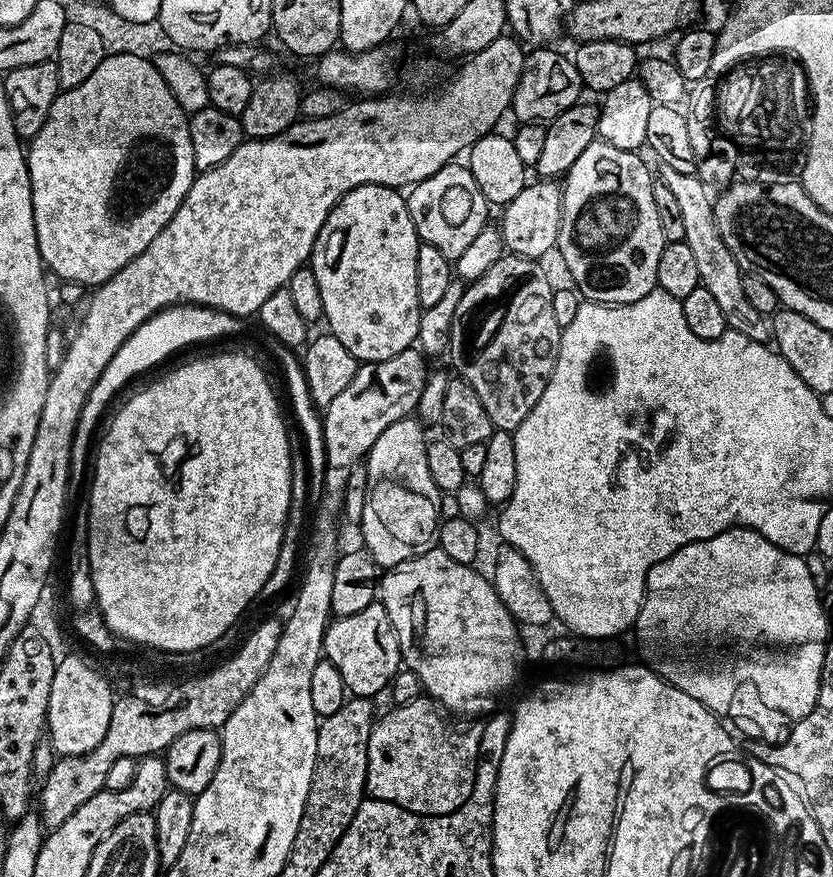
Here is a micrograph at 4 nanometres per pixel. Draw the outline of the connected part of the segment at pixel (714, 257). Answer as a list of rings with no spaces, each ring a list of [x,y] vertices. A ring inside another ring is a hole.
[[[661,167],[659,171],[659,179],[674,193],[674,199],[677,200],[678,207],[680,207],[686,231],[683,241],[690,246],[693,257],[697,261],[701,287],[710,291],[710,294],[717,299],[718,306],[721,307],[722,314],[725,315],[731,331],[744,334],[759,344],[769,343],[771,341],[771,325],[767,317],[747,301],[742,287],[743,269],[718,232],[717,222],[714,218],[714,196],[713,193],[708,193],[711,192],[709,185],[705,184],[696,174],[681,174],[678,170],[670,170],[665,167]]]

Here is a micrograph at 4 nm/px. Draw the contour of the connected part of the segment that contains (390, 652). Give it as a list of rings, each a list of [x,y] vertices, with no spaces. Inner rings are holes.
[[[379,602],[366,606],[366,610],[358,610],[358,614],[333,619],[324,635],[324,656],[338,666],[345,689],[356,698],[376,698],[402,668],[396,631]]]

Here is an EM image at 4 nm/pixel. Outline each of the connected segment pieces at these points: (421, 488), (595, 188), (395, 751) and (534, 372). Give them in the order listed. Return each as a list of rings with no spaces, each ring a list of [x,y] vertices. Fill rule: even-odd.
[[[419,419],[399,420],[382,434],[378,434],[378,442],[368,451],[366,467],[368,469],[368,491],[364,494],[364,509],[358,525],[360,536],[364,539],[363,547],[371,552],[372,559],[381,569],[391,570],[402,562],[413,560],[429,552],[438,544],[438,525],[442,515],[436,507],[442,500],[442,494],[434,486],[434,478],[430,478],[430,466],[426,466],[426,450],[429,441],[424,440],[425,425]]]
[[[599,138],[578,154],[563,177],[558,253],[585,301],[629,304],[657,287],[658,258],[666,241],[654,206],[653,183],[640,154],[618,150]]]
[[[422,694],[414,698],[414,702],[406,702],[389,707],[389,712],[384,717],[377,719],[372,726],[370,742],[368,743],[368,769],[366,770],[366,792],[371,799],[381,800],[382,802],[394,802],[411,812],[417,812],[419,816],[445,816],[454,810],[458,810],[470,798],[472,787],[476,781],[476,767],[480,761],[480,728],[468,728],[465,732],[455,732],[450,725],[444,721],[445,713],[441,711],[438,704],[431,696]]]
[[[503,255],[486,270],[486,274],[482,274],[482,278],[465,287],[462,302],[458,302],[458,310],[454,310],[447,355],[452,356],[453,366],[460,371],[457,372],[459,379],[470,382],[478,398],[482,398],[482,406],[486,406],[486,414],[490,414],[493,429],[502,432],[515,433],[526,414],[534,410],[554,374],[558,358],[562,330],[558,322],[554,322],[554,284],[548,281],[540,264],[543,263],[526,256]]]

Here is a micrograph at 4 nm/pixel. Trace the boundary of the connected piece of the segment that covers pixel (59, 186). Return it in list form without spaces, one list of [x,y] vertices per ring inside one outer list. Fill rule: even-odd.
[[[128,53],[105,55],[98,70],[94,70],[94,74],[90,74],[90,78],[86,78],[86,82],[82,82],[82,86],[74,86],[59,93],[49,108],[44,125],[27,145],[26,159],[32,183],[32,209],[34,210],[34,226],[36,227],[36,241],[40,258],[44,261],[47,271],[49,273],[57,272],[61,281],[72,280],[74,283],[85,286],[104,284],[114,274],[118,274],[118,270],[122,270],[122,266],[126,266],[126,262],[138,258],[138,254],[142,254],[142,250],[146,250],[146,246],[150,246],[150,242],[154,242],[154,238],[158,238],[158,234],[162,234],[162,230],[170,222],[170,218],[174,218],[178,206],[182,206],[193,180],[198,175],[194,162],[194,146],[190,146],[188,116],[180,108],[174,94],[167,88],[162,74],[155,68],[153,61]]]

